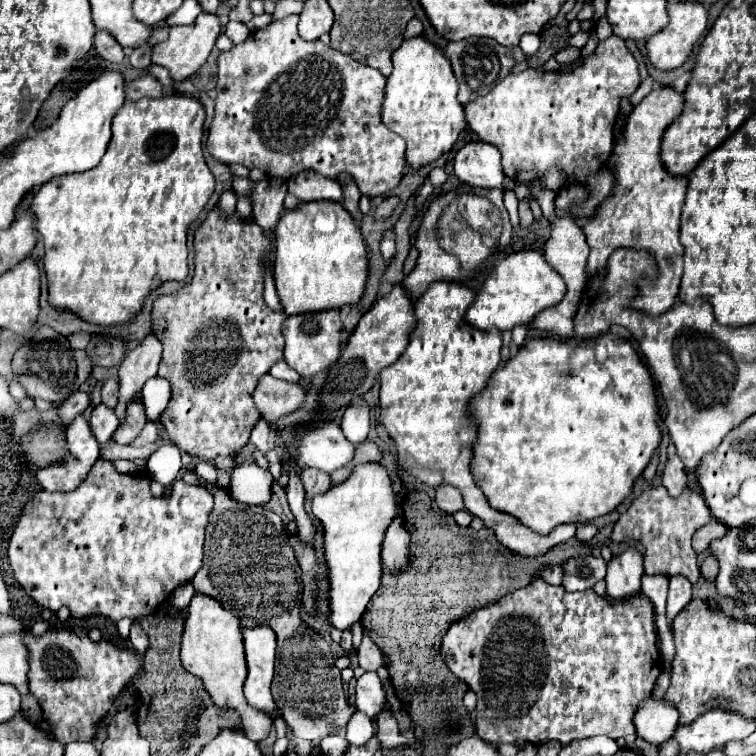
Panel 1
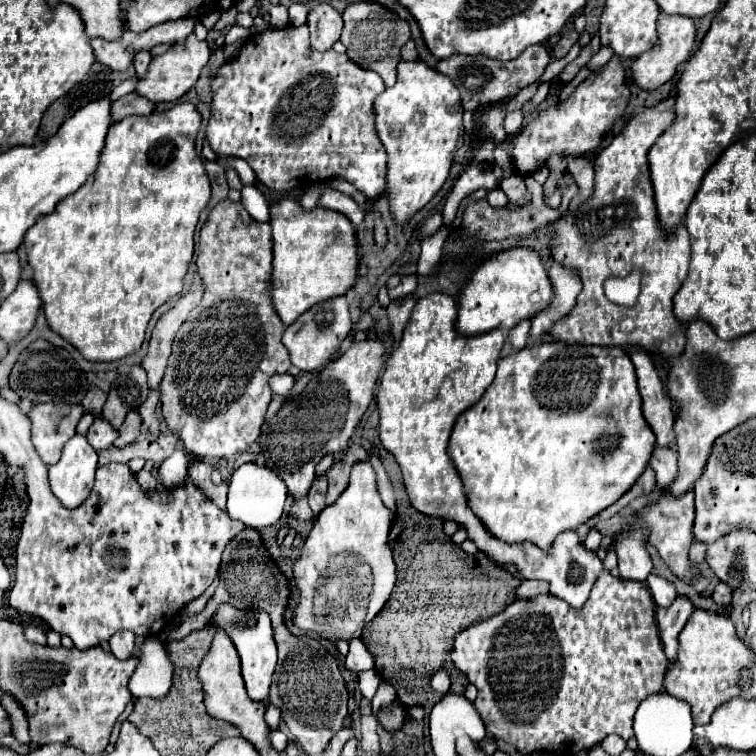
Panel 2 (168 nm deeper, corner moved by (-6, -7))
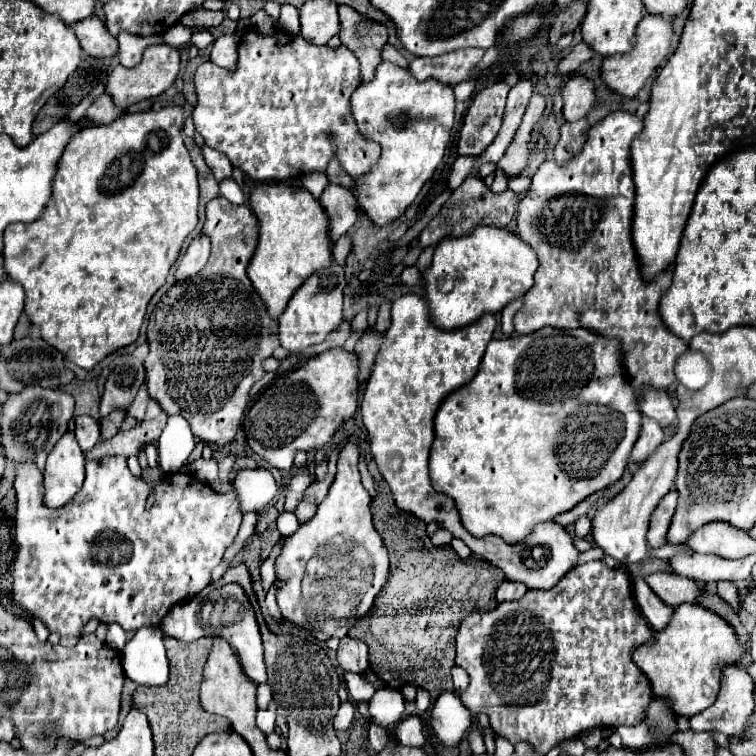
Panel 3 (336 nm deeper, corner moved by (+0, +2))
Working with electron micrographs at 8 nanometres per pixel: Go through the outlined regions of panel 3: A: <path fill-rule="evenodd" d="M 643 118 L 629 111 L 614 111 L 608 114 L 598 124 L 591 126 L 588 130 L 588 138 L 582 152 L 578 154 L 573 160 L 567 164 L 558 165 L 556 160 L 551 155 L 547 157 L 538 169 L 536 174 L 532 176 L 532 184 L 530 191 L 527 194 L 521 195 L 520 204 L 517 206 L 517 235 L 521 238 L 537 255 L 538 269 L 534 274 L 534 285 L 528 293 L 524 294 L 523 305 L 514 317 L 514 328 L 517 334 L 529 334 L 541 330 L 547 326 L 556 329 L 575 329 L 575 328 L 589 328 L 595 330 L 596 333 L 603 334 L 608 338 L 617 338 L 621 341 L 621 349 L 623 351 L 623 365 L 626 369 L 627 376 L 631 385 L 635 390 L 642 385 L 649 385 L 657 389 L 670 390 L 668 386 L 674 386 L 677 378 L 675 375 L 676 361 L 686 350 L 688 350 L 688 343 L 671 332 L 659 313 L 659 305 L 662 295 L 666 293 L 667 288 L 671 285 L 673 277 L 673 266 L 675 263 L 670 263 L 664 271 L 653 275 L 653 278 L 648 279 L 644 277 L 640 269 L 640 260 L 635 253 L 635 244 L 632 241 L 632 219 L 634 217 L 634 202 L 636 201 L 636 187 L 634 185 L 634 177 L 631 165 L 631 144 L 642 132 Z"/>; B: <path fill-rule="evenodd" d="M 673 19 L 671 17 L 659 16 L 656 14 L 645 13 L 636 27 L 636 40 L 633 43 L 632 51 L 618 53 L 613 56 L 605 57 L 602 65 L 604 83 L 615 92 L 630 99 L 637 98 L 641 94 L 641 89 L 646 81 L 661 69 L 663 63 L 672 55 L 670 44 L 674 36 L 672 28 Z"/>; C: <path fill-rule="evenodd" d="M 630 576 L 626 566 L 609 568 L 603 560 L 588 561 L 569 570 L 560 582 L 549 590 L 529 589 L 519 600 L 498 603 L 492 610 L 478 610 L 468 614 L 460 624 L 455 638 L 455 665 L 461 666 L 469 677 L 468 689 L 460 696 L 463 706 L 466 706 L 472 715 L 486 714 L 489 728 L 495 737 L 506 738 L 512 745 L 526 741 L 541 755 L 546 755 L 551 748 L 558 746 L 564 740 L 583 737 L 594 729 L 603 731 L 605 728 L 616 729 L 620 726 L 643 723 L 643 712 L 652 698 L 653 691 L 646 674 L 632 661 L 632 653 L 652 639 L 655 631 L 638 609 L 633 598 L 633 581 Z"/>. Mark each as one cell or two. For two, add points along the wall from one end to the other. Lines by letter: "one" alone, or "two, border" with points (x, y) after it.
A: one
B: one
C: one

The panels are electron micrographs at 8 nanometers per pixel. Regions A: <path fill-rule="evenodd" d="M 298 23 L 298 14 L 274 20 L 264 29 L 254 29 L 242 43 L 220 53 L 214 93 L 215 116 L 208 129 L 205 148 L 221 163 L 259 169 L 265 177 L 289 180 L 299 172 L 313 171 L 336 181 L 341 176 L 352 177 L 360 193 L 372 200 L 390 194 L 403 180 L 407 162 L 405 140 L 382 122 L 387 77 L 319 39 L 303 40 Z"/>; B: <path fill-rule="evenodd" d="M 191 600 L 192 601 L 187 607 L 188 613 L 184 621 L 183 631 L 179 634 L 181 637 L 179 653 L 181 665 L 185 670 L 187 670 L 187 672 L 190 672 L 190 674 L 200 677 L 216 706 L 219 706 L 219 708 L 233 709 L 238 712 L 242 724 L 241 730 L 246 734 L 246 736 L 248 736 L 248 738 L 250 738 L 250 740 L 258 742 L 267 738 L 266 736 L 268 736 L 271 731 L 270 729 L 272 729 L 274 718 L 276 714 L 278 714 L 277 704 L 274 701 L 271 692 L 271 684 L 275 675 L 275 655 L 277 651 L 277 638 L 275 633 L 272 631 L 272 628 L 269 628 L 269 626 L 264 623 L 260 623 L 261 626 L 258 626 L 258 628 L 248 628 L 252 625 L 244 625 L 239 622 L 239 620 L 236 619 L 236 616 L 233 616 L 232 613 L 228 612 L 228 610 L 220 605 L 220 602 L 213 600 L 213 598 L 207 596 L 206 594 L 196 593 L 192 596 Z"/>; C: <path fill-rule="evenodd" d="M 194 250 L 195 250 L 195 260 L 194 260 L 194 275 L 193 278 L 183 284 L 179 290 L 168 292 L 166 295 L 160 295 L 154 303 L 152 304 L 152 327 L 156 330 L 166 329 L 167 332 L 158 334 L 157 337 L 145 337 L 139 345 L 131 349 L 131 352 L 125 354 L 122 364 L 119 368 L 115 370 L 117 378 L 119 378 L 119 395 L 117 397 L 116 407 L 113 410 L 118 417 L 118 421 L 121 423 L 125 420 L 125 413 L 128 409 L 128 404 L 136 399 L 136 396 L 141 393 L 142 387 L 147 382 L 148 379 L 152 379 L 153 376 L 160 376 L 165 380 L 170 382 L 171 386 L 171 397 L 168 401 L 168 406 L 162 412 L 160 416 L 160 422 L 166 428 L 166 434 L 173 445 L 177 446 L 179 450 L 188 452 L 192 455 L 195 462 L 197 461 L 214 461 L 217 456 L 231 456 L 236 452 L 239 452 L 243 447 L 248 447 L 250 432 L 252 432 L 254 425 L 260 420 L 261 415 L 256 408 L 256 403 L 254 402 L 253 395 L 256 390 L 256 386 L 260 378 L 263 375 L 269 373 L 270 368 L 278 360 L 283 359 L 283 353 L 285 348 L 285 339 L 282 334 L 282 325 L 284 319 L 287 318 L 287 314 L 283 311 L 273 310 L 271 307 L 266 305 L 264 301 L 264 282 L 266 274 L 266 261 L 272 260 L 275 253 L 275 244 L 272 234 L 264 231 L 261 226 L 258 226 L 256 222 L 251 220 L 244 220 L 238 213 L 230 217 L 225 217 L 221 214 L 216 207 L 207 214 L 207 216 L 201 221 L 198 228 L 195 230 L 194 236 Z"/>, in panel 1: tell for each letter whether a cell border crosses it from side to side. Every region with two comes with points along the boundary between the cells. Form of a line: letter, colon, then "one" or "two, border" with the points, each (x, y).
A: one
B: two, border (244, 625), (241, 628), (246, 664), (243, 695), (251, 705), (274, 716)
C: two, border (158, 338), (162, 351), (157, 374)

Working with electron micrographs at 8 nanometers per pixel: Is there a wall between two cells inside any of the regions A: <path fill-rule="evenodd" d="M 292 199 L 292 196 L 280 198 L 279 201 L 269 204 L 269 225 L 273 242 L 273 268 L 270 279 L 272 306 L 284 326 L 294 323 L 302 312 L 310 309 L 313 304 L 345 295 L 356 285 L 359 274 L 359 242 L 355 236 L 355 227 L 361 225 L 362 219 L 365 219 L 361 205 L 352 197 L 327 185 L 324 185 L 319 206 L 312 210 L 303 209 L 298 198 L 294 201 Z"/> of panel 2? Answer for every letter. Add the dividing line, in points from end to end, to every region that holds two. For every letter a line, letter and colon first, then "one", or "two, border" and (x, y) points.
A: two, border (319, 206), (338, 210), (354, 227)

